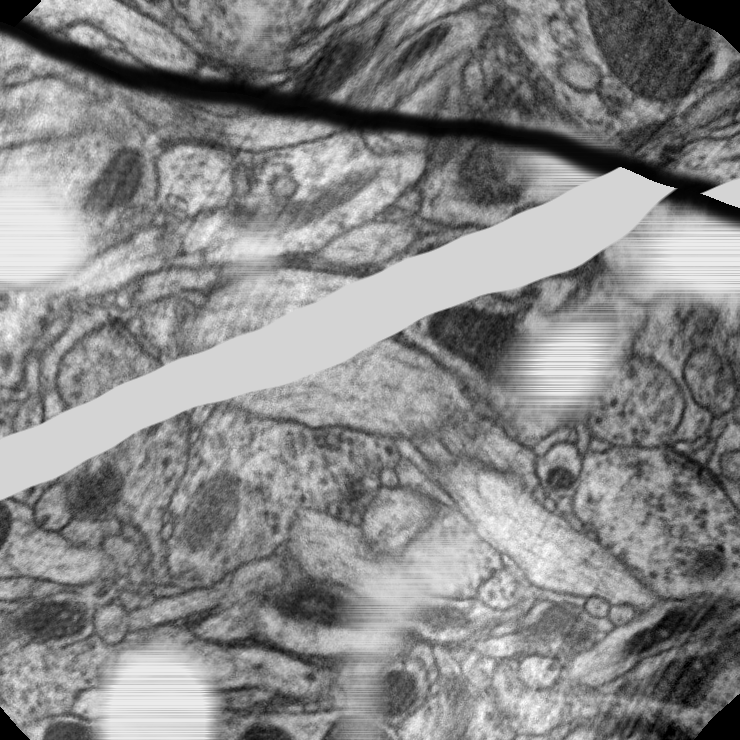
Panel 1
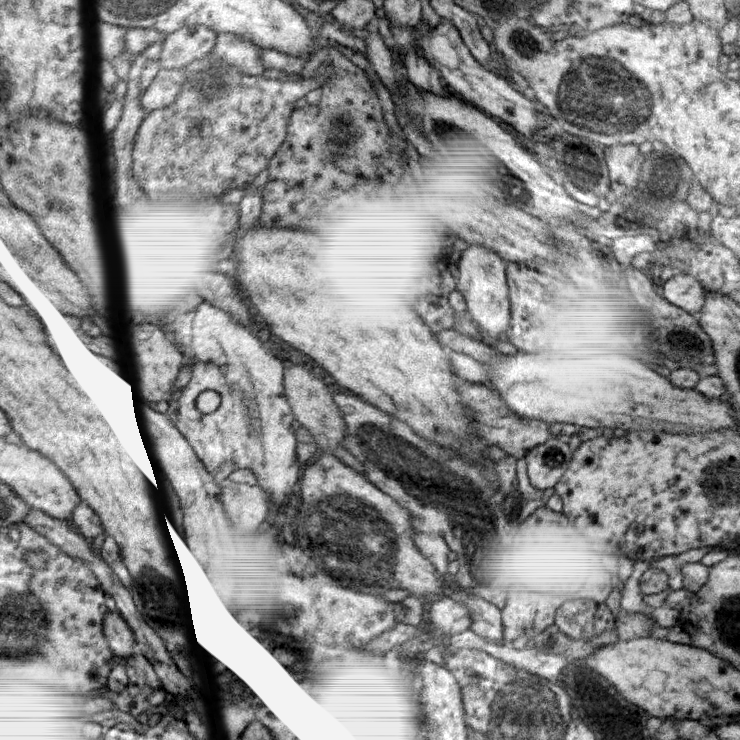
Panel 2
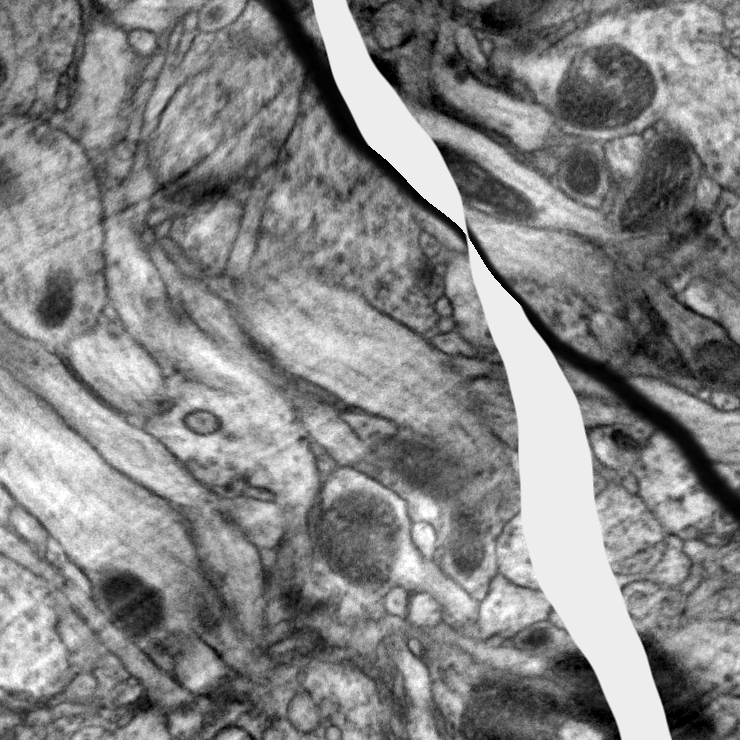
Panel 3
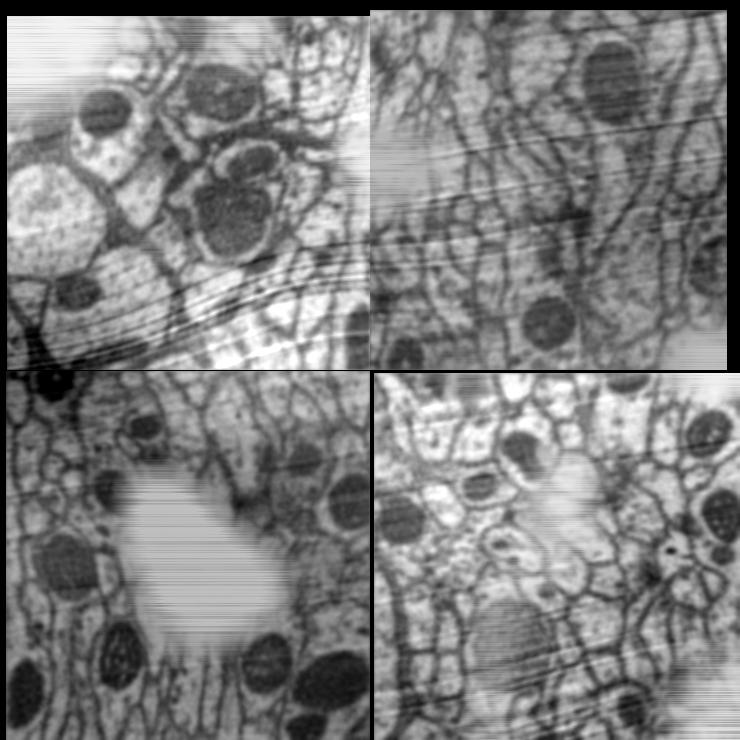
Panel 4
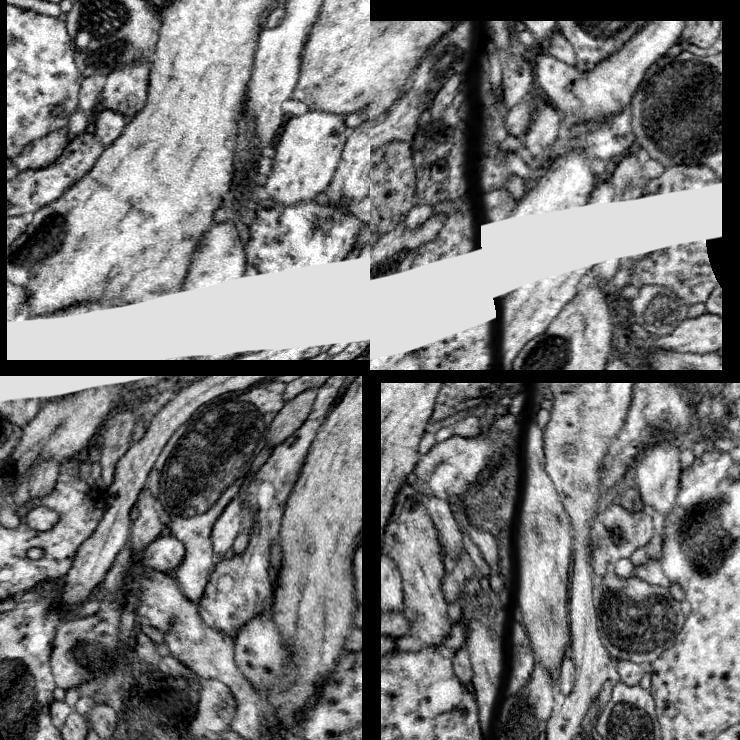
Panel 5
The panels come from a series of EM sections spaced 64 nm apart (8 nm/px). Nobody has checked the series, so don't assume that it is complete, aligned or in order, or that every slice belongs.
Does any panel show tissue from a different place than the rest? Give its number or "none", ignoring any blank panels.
4

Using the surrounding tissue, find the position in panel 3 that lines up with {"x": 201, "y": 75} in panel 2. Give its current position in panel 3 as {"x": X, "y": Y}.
{"x": 231, "y": 39}

